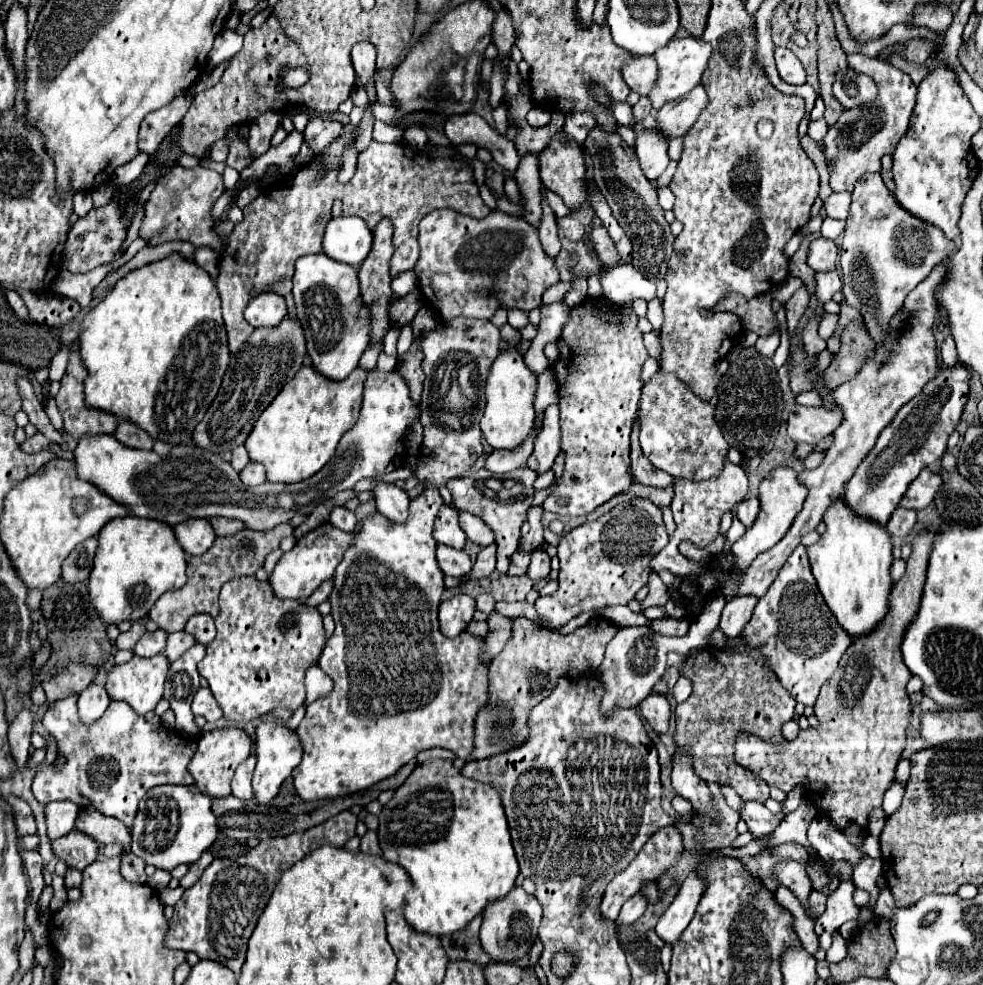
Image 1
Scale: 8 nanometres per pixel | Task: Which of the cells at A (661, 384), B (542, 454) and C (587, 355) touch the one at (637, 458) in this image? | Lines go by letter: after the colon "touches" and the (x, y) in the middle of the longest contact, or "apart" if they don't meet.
A: touches (647, 458)
B: apart
C: touches (630, 451)

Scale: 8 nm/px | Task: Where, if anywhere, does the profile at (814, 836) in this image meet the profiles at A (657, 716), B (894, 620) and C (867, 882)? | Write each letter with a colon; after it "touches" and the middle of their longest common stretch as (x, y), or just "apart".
A: apart
B: touches (831, 822)
C: touches (863, 858)

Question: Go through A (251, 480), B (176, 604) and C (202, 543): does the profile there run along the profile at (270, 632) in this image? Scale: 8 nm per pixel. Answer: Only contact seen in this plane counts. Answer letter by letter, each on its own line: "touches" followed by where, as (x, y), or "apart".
A: apart
B: touches (223, 585)
C: apart

